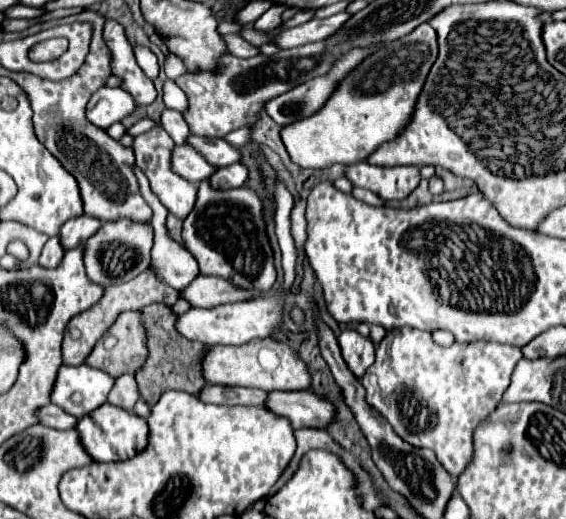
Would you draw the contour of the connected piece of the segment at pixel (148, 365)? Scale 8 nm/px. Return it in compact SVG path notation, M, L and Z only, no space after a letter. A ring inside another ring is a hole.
M147 305L145 309L139 311L141 313L141 321L147 333L147 349L149 355L145 359L145 365L135 373L135 381L139 387L139 395L147 405L155 405L157 399L171 389L179 389L185 393L193 393L197 395L201 391L201 387L205 385L203 377L201 377L201 357L205 351L203 343L197 341L189 341L185 337L181 337L175 331L175 315L171 313L171 309L167 305ZM193 351L193 357L191 357Z

